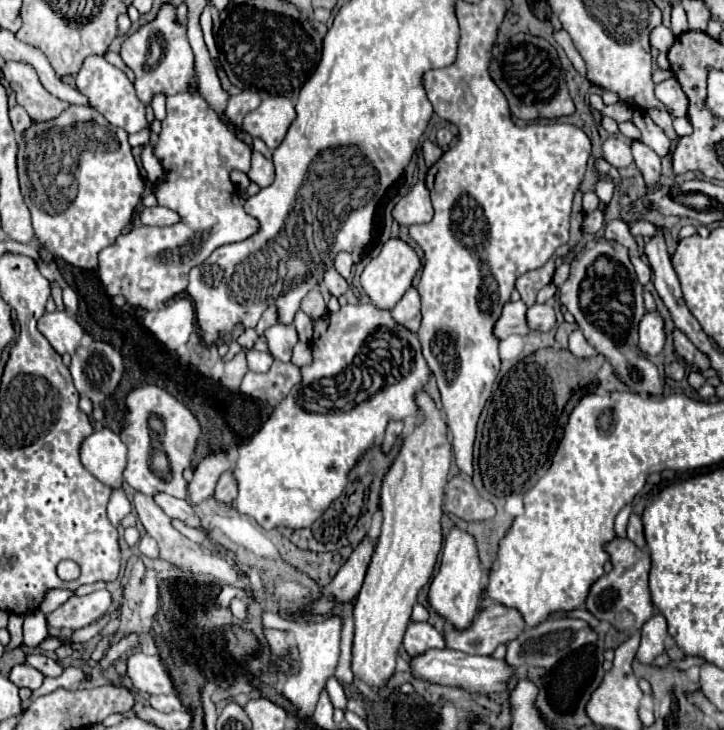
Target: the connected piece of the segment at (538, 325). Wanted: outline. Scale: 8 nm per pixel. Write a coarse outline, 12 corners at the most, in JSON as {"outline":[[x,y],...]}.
{"outline":[[535,303],[527,311],[531,331],[551,331],[555,309]]}

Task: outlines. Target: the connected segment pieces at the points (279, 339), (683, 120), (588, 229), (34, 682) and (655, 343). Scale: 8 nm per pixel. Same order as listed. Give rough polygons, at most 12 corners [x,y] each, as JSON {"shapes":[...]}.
{"shapes":[[[273,325],[265,331],[269,353],[291,361],[297,343],[293,325]],[[687,115],[674,118],[673,128],[680,137],[693,130]],[[601,209],[587,213],[583,221],[585,233],[597,233],[605,223]],[[15,665],[9,679],[31,691],[41,687],[45,677],[31,665]],[[649,311],[639,323],[639,349],[657,355],[665,345],[665,319]]]}

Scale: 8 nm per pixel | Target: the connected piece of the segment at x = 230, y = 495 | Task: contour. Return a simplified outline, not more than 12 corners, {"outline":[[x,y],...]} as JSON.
{"outline":[[227,469],[213,495],[217,501],[233,503],[237,483],[233,469]]}

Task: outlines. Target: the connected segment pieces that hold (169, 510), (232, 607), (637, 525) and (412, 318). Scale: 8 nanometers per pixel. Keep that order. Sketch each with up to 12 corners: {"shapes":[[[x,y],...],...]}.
{"shapes":[[[155,495],[155,503],[187,527],[201,529],[193,507],[171,495]],[[231,599],[229,611],[247,621],[247,603]],[[631,515],[627,525],[627,537],[645,547],[641,515]],[[409,287],[391,317],[415,333],[421,325],[419,291]]]}

